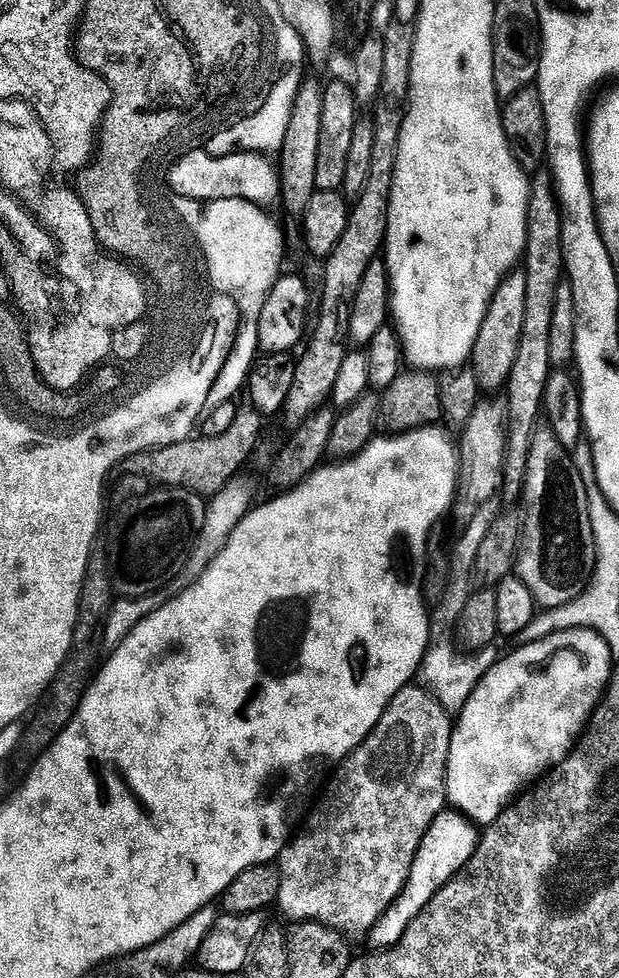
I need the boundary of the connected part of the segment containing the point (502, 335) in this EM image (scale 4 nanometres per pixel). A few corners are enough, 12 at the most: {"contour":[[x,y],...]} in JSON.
{"contour":[[526,274],[498,286],[470,361],[479,387],[503,389],[525,321]]}

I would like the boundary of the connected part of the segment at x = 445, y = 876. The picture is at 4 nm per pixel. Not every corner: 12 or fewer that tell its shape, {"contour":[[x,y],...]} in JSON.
{"contour":[[440,812],[404,889],[372,927],[393,948],[410,922],[470,862],[477,825]]}

